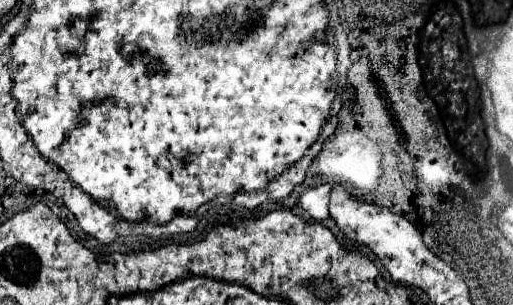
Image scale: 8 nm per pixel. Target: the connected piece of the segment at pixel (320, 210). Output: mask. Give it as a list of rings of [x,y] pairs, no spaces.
[[[322,184],[316,188],[308,188],[302,196],[300,196],[300,206],[304,210],[308,210],[308,214],[320,222],[324,218],[330,216],[328,212],[328,200],[330,200],[330,190],[334,184]]]

